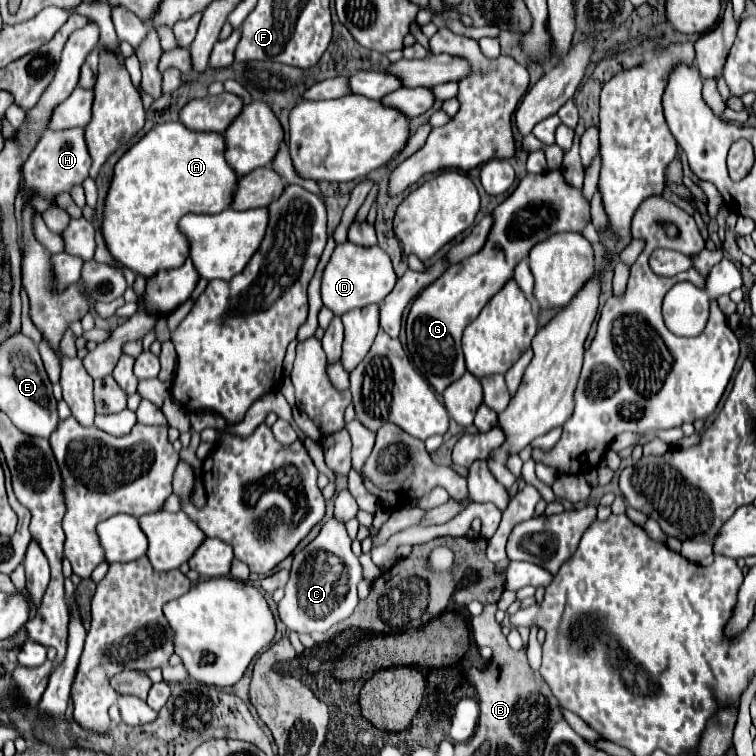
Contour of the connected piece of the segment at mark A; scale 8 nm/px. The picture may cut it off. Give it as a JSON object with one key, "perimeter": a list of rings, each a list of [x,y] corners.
{"perimeter":[[[164,122],[144,134],[116,162],[102,210],[102,236],[114,260],[146,278],[160,270],[178,268],[188,258],[188,240],[178,230],[184,214],[216,214],[230,206],[238,176],[224,160],[224,136],[214,132],[192,132],[180,122]]]}

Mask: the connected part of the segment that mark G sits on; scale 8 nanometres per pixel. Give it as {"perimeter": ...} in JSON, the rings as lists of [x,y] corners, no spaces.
{"perimeter":[[[550,170],[546,174],[526,174],[516,186],[516,190],[494,210],[494,226],[484,248],[464,258],[462,262],[452,264],[436,282],[432,282],[430,286],[422,290],[422,294],[412,302],[412,308],[406,320],[406,338],[408,338],[406,346],[418,372],[432,384],[432,388],[438,394],[442,394],[446,386],[450,386],[464,374],[466,366],[464,366],[464,354],[462,354],[462,342],[460,342],[462,332],[480,314],[484,304],[506,284],[516,264],[528,256],[534,244],[546,240],[548,234],[580,232],[588,220],[590,220],[590,204],[582,198],[580,190],[566,186],[560,170]]]}

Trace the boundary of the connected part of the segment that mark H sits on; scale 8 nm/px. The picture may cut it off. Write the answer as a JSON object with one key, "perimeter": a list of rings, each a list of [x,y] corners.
{"perimeter":[[[70,128],[70,130],[62,130],[62,132],[46,130],[22,166],[24,178],[26,178],[26,188],[30,188],[30,186],[36,188],[38,196],[44,196],[44,198],[56,196],[62,190],[68,192],[72,184],[82,184],[84,178],[88,178],[90,164],[92,164],[92,160],[90,160],[86,142],[84,142],[82,128]]]}

